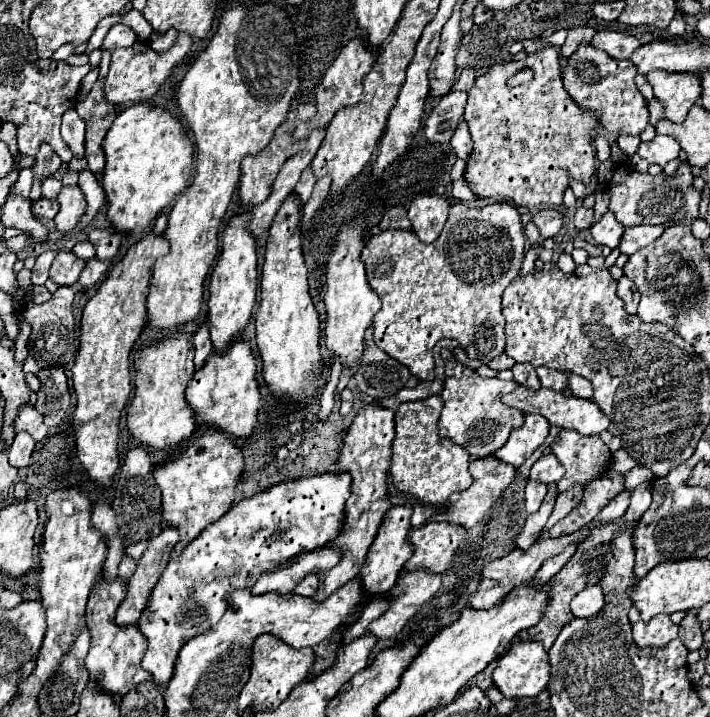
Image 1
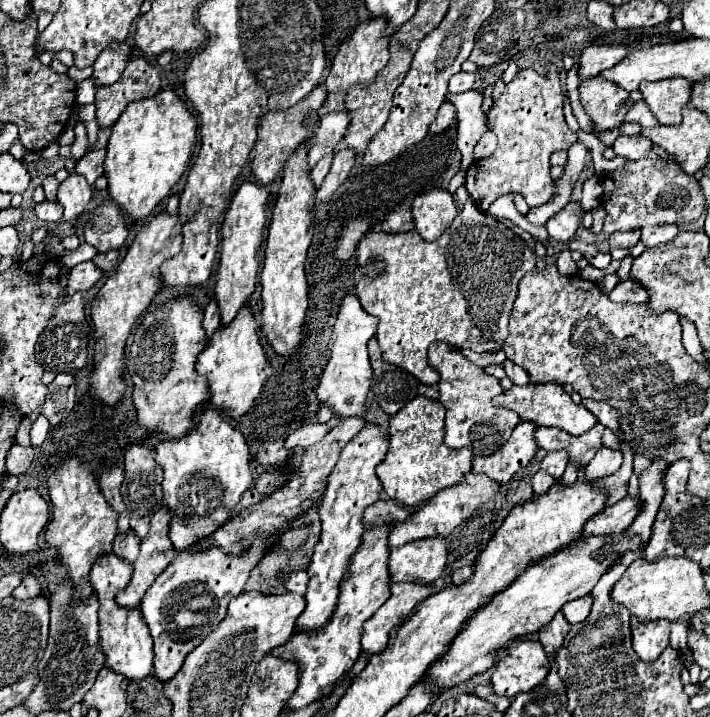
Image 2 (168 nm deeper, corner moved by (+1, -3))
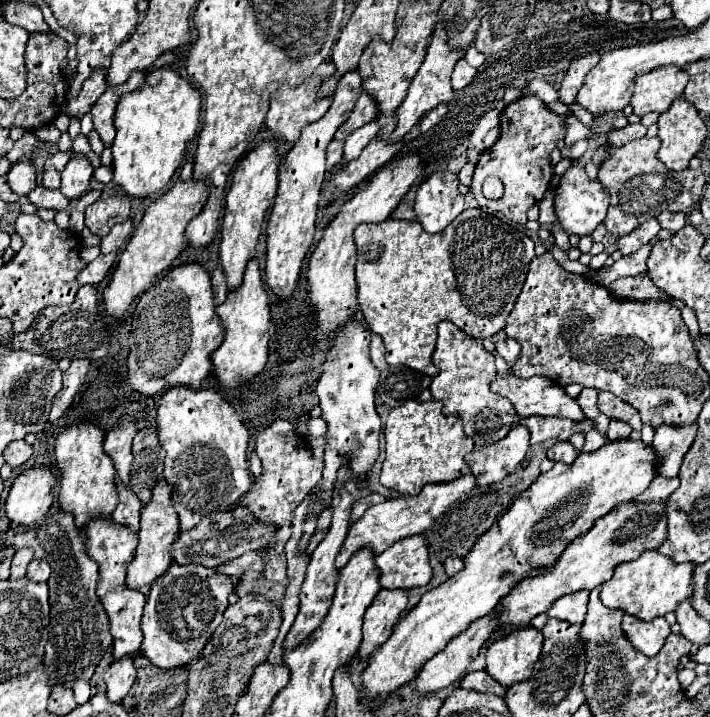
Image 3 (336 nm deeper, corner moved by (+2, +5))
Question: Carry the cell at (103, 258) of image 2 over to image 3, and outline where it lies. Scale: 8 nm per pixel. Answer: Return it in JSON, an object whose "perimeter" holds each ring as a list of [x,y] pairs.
{"perimeter":[[[132,219],[120,223],[120,225],[114,225],[110,229],[110,233],[102,239],[100,247],[102,247],[102,253],[112,253],[112,251],[120,251],[126,243],[126,239],[130,237],[132,233]]]}

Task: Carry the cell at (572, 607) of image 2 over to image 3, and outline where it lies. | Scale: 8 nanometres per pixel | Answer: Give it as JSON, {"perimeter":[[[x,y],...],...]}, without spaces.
{"perimeter":[[[580,591],[580,593],[564,595],[562,599],[558,599],[546,611],[546,615],[568,621],[568,623],[582,623],[586,617],[586,605],[588,605],[588,591]]]}

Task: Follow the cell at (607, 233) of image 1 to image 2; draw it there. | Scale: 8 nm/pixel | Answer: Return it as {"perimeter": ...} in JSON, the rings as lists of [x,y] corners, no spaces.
{"perimeter":[[[635,229],[635,231],[625,231],[625,233],[619,233],[619,231],[617,231],[617,233],[613,233],[611,237],[607,237],[611,257],[613,257],[613,259],[623,259],[623,257],[627,257],[627,255],[629,255],[629,249],[639,243],[639,235],[641,235],[641,231]]]}

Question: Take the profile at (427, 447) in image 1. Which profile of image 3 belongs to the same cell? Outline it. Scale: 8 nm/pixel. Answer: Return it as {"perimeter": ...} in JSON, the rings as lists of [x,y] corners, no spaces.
{"perimeter":[[[408,401],[394,407],[386,421],[386,459],[382,463],[380,485],[396,489],[400,495],[418,495],[428,483],[448,483],[470,475],[464,455],[472,451],[474,441],[462,431],[460,417],[442,415],[440,401]]]}

